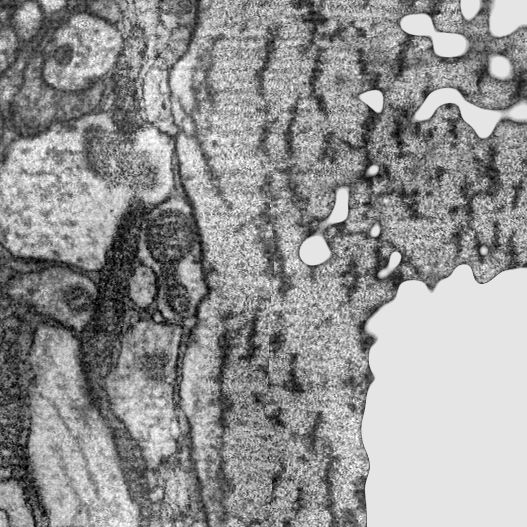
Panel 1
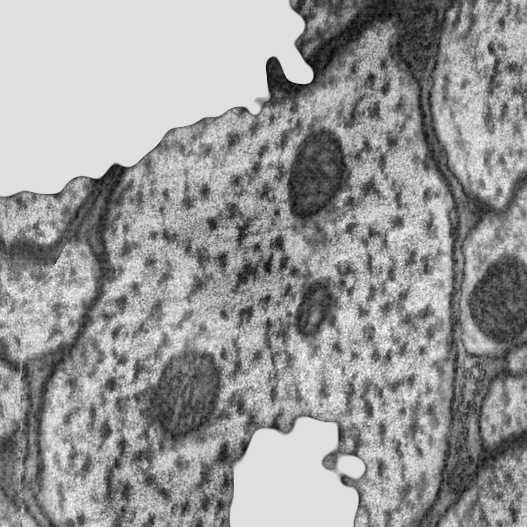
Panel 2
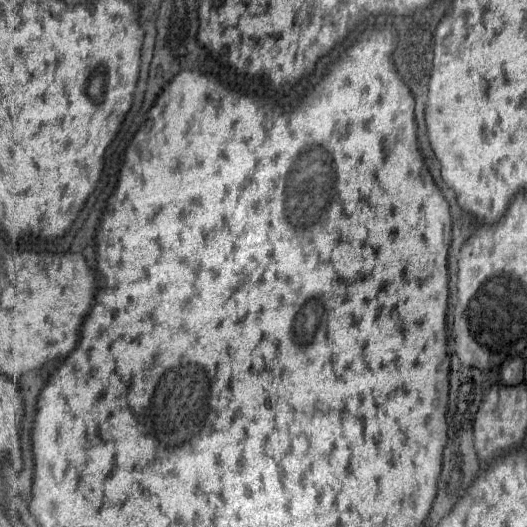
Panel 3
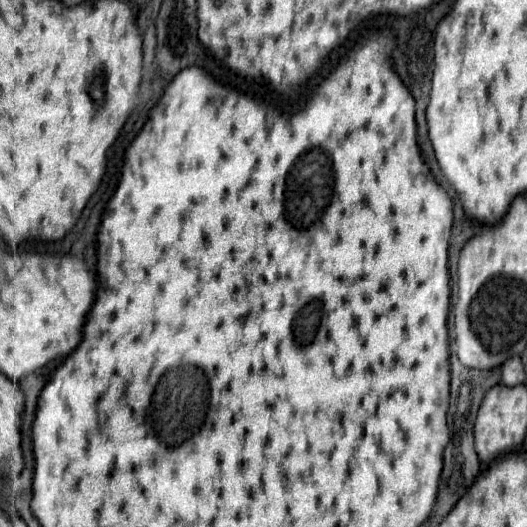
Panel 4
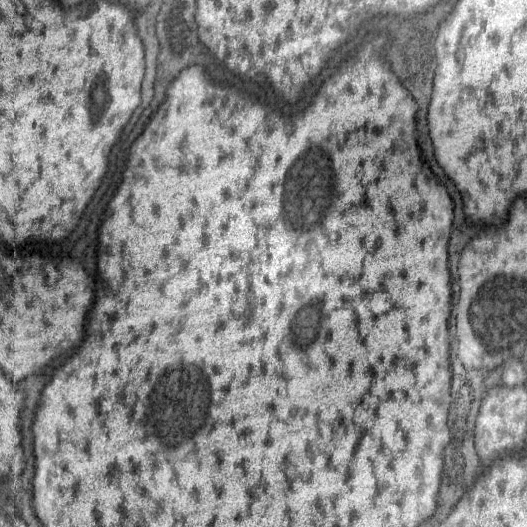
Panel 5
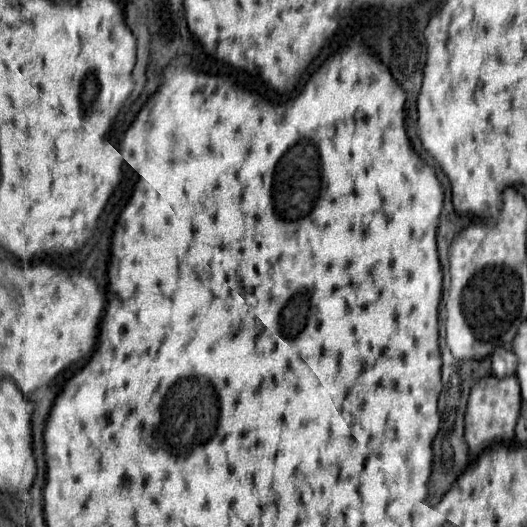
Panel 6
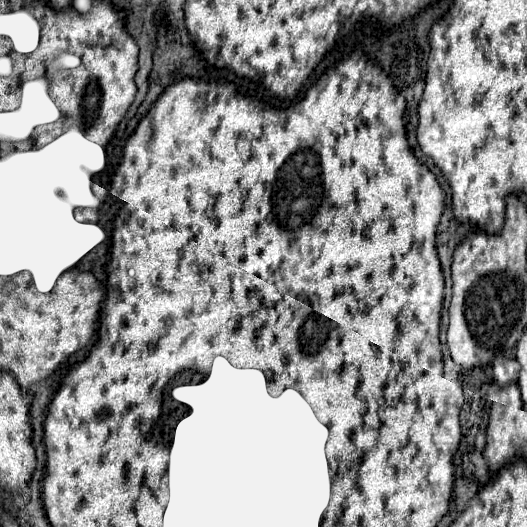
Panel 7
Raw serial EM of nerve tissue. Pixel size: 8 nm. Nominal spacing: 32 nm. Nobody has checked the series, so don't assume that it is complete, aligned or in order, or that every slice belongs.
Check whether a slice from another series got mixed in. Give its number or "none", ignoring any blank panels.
1

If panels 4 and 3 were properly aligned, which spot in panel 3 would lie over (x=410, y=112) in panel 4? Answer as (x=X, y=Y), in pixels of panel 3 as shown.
(x=410, y=112)

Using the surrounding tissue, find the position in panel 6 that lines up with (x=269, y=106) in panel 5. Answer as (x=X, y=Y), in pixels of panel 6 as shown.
(x=258, y=95)

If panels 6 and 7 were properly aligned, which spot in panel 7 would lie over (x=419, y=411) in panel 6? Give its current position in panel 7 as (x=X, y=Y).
(x=440, y=426)

